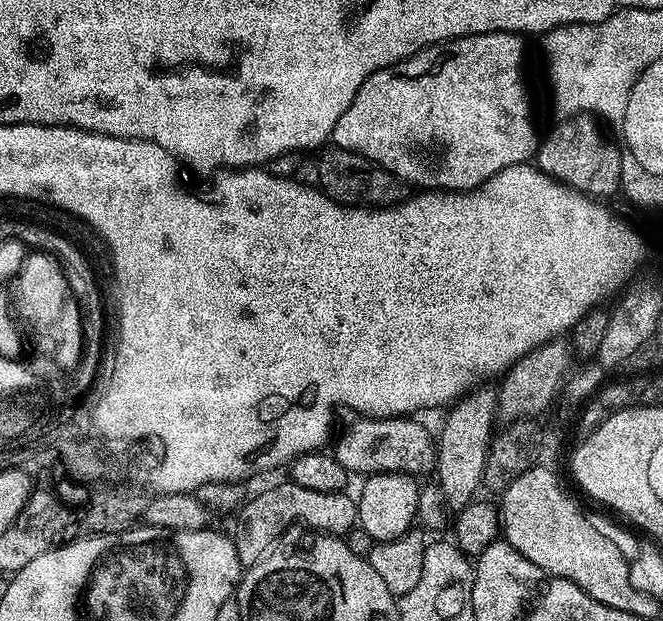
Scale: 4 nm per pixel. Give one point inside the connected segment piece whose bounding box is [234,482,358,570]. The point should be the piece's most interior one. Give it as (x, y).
(262, 520)

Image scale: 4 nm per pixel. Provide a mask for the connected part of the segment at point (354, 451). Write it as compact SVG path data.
M389 416L387 418L356 418L356 421L341 434L336 440L334 455L338 462L349 474L364 472L363 474L375 474L377 472L407 472L409 474L431 473L436 467L437 441L428 433L424 424L419 424L419 419L405 418L403 416Z

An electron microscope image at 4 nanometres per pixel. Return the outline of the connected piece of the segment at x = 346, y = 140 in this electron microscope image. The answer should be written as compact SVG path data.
M487 32L477 36L458 36L442 44L432 44L428 48L409 56L407 60L399 60L389 68L378 70L358 86L358 94L354 94L354 102L346 106L346 114L338 118L338 126L334 126L330 140L337 148L345 148L360 156L372 160L388 172L392 172L405 185L417 184L420 190L447 190L449 192L471 192L484 184L494 174L506 170L510 166L527 164L538 151L538 135L532 125L532 112L528 109L528 92L524 89L524 40L523 35L514 32Z

